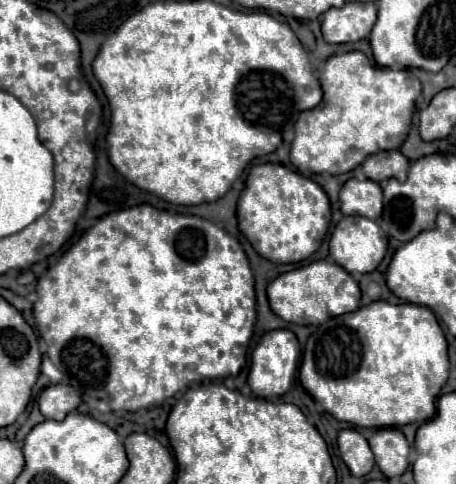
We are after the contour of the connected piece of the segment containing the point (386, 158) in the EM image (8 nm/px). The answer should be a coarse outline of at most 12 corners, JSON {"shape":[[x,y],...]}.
{"shape":[[401,151],[367,157],[363,173],[377,183],[405,181],[409,159]]}

